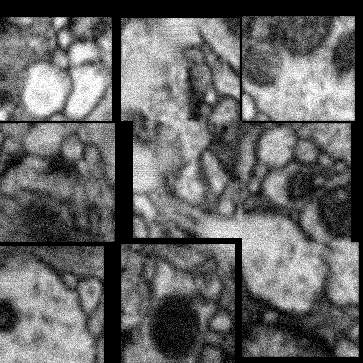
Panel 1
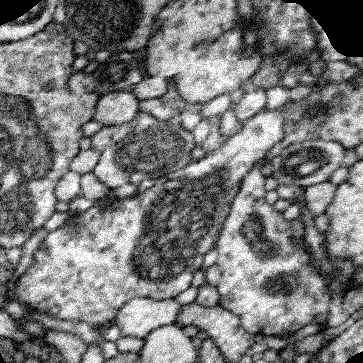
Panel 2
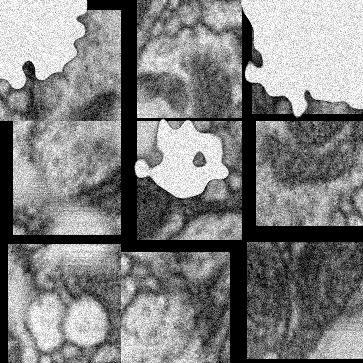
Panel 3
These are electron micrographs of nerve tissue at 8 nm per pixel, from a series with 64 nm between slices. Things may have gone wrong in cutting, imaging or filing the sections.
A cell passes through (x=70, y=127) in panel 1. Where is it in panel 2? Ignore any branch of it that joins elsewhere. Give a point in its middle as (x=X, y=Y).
(x=224, y=328)

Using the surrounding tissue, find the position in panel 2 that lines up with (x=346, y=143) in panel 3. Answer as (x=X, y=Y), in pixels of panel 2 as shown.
(x=24, y=170)

